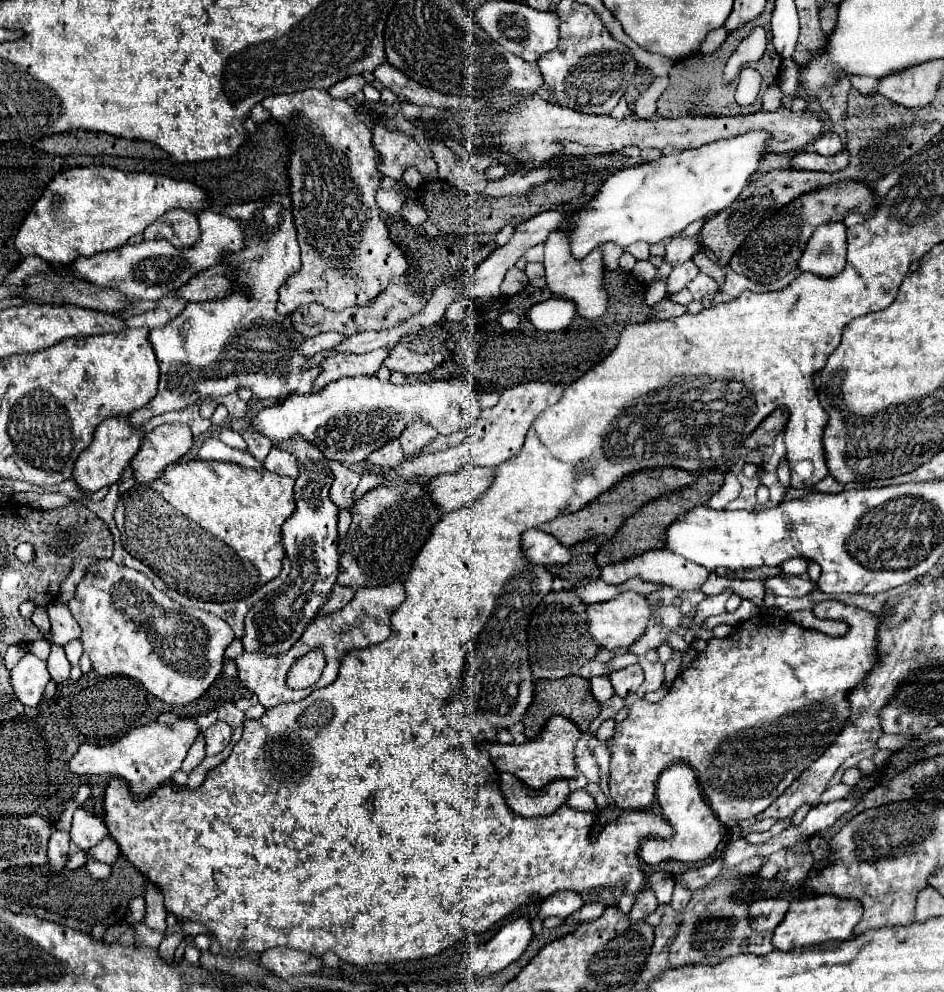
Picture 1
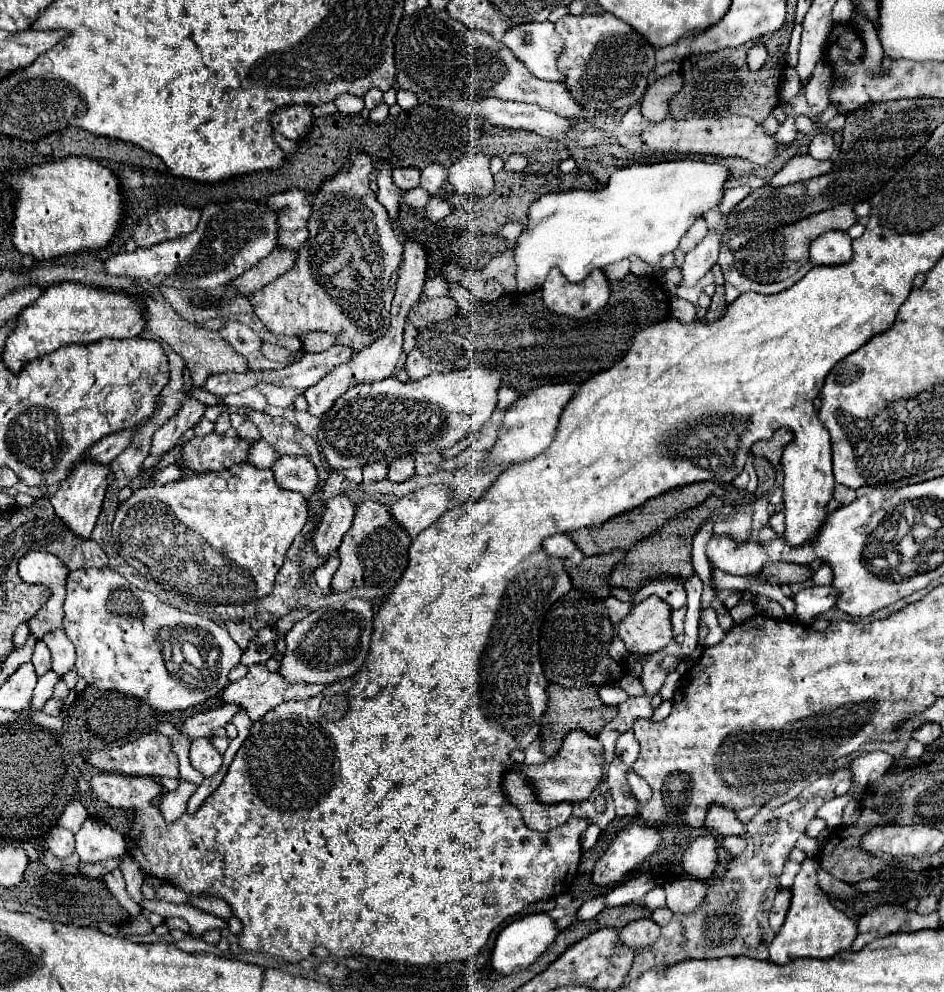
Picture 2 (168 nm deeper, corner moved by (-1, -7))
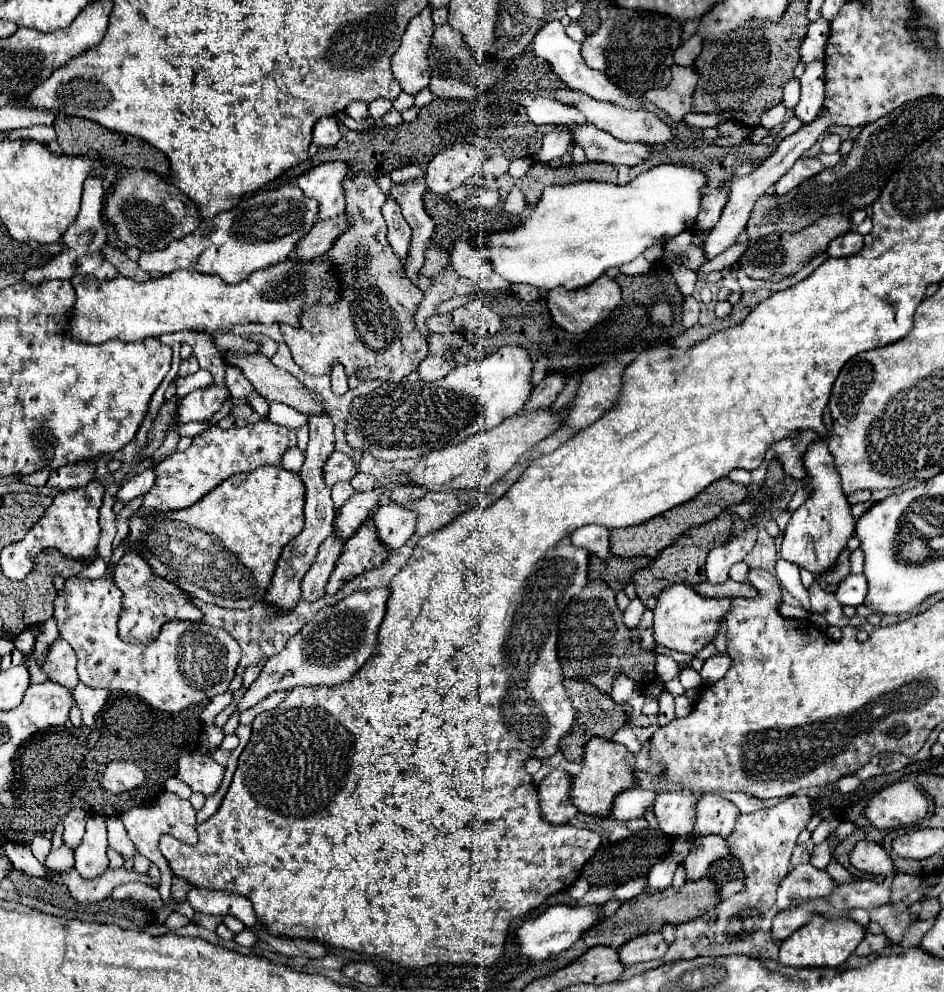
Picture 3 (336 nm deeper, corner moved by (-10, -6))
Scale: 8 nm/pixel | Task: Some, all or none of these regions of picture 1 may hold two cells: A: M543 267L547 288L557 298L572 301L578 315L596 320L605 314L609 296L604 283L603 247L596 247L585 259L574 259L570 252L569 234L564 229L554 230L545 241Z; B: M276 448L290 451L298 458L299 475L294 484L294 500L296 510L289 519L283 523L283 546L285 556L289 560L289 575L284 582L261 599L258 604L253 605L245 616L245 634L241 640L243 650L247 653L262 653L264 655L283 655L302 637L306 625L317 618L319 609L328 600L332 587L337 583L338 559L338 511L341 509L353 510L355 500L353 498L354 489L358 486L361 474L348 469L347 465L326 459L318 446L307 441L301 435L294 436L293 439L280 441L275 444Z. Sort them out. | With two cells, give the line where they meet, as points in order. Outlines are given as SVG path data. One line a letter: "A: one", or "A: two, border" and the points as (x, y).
A: one
B: two, border (329, 460), (328, 465), (332, 481), (328, 490), (328, 496), (330, 501), (339, 509)

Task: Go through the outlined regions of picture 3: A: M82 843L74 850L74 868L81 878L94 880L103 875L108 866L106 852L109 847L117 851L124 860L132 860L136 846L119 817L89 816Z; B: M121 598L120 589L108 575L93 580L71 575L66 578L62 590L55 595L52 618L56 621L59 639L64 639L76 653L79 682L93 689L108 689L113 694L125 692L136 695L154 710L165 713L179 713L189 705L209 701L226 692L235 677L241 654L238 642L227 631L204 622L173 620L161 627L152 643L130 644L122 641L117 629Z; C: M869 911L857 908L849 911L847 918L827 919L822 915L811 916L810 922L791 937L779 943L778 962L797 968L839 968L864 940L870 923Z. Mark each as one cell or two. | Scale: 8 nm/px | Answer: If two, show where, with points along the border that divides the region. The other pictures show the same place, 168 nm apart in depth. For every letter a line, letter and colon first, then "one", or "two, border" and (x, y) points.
A: two, border (107, 818), (106, 840), (109, 846)
B: one
C: two, border (848, 918), (855, 920), (866, 932)

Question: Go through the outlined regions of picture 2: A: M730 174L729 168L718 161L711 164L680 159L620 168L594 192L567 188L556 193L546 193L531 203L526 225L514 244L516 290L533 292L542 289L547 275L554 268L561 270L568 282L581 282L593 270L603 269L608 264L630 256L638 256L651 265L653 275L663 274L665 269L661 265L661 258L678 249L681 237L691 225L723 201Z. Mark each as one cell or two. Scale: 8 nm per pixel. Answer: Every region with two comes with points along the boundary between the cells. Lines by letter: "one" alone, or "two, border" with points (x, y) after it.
A: one

